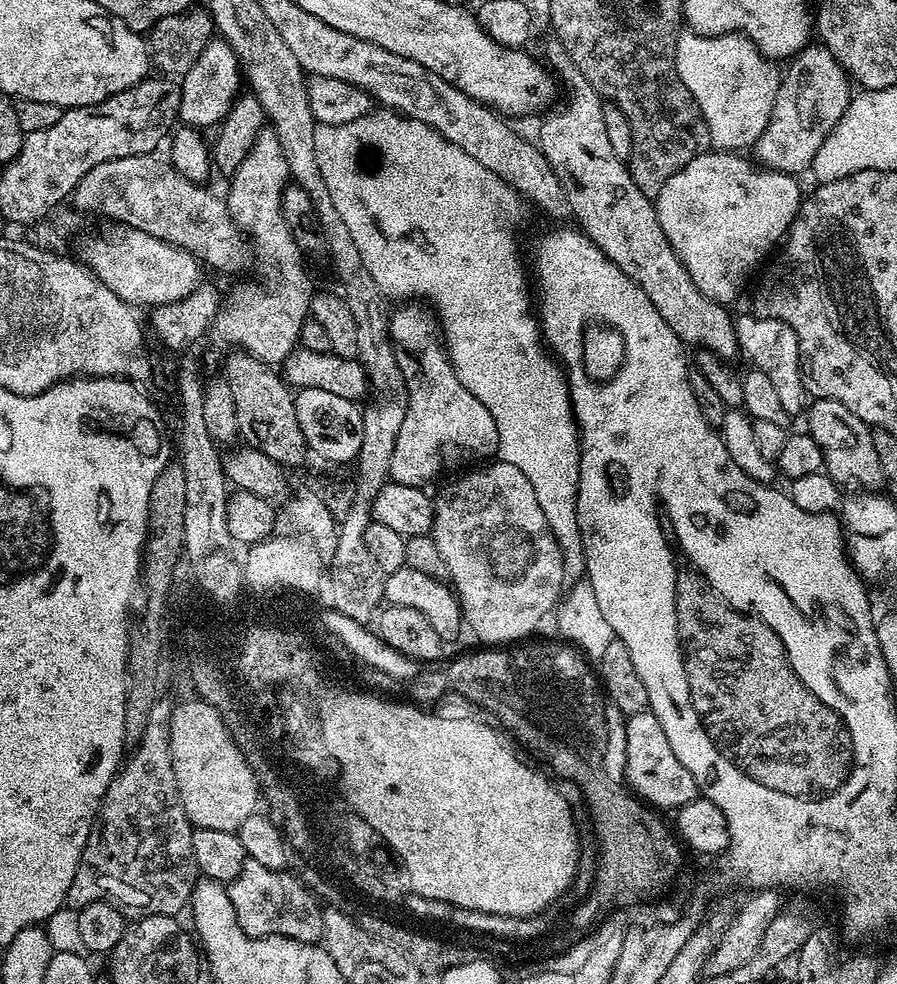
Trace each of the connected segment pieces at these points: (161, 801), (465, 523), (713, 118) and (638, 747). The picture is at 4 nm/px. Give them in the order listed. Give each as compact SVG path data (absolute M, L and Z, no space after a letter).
M164 698L157 699L156 705L150 710L150 718L146 722L146 730L142 734L139 744L131 749L130 755L123 761L122 767L117 771L116 777L110 782L102 801L102 807L98 813L98 819L93 827L90 838L82 850L82 858L78 862L78 870L74 874L74 882L70 882L66 900L69 905L73 904L73 909L79 910L85 908L90 902L99 900L109 900L111 904L119 906L125 917L139 918L141 916L175 916L181 915L180 911L184 907L189 907L194 893L197 891L196 879L201 879L202 873L196 855L194 854L194 838L192 823L186 818L186 810L180 804L180 795L178 794L178 782L174 778L174 762L170 758L170 718L172 717L173 705L167 704Z
M503 462L492 463L458 477L441 490L440 497L437 495L434 500L436 513L430 535L442 554L442 562L446 562L451 587L460 597L464 624L472 627L471 635L476 640L488 637L497 646L504 646L531 637L528 635L539 626L540 619L552 607L557 607L566 569L562 550L546 522L546 514L542 514L542 506L538 506L534 486L530 486L526 474Z
M685 31L678 38L676 69L680 83L694 94L700 107L700 119L710 130L712 148L716 150L751 149L766 130L772 117L782 72L763 56L755 42L739 32L725 36L697 36Z
M651 710L627 717L624 728L626 784L644 804L656 810L675 810L697 799L698 789L690 770L678 762L678 754L674 754L674 749L670 747L662 722L658 722Z

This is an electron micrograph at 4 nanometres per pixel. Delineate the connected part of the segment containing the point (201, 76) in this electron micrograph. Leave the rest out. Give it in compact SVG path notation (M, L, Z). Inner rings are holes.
M213 38L206 50L202 50L198 62L182 77L179 119L184 120L185 125L195 126L200 130L205 130L211 124L212 127L219 125L236 103L241 91L240 84L242 88L242 67L235 50L223 38Z

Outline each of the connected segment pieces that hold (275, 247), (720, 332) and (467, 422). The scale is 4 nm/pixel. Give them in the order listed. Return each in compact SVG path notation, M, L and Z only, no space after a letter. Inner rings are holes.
M265 126L258 134L258 138L250 154L242 162L242 166L236 168L231 173L232 185L228 188L226 203L228 213L231 214L233 222L245 237L252 239L252 244L256 247L256 268L261 274L257 280L244 280L241 284L236 284L232 288L232 293L227 293L226 303L222 311L216 317L214 333L224 344L236 344L237 349L246 351L251 356L265 360L267 364L273 366L283 365L284 361L296 351L300 342L300 331L305 320L309 319L312 307L312 297L314 287L312 280L308 277L308 272L304 269L305 253L299 243L292 237L290 226L284 217L282 210L282 194L290 183L286 158L280 149L280 143L271 127Z
M555 38L549 40L547 67L554 73L555 79L557 76L564 83L568 97L557 116L543 117L545 120L540 128L538 143L552 169L560 176L571 215L576 215L575 223L584 235L600 247L602 254L606 254L606 258L610 258L610 262L614 262L614 266L618 266L622 274L629 276L640 287L642 294L646 294L646 298L650 298L654 310L662 314L662 322L666 322L666 326L674 330L681 342L688 346L696 344L697 349L713 352L722 361L734 361L732 359L740 352L740 343L736 341L733 313L728 313L729 309L725 305L715 304L710 298L706 298L706 294L702 294L702 290L694 286L694 278L690 278L686 266L670 246L666 234L662 234L662 226L656 217L655 203L646 194L642 194L638 186L634 186L634 178L628 172L627 163L618 154L614 154L614 149L610 146L603 118L605 101L592 89L590 82L586 82L582 70L574 66L570 54L566 54L560 41Z
M416 302L397 308L400 309L391 313L388 329L396 345L400 373L404 376L406 403L402 430L398 430L398 442L394 442L389 479L396 484L421 487L459 464L468 464L471 460L484 462L495 457L498 426L490 410L462 386L448 357L435 311Z

